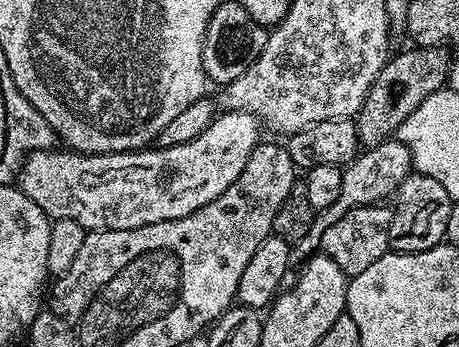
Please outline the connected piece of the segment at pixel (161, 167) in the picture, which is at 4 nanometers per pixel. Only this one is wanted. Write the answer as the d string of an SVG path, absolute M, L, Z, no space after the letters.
M226 110L215 115L204 134L180 146L101 154L33 152L18 171L16 184L51 221L80 222L91 232L136 230L161 220L184 218L220 198L240 178L252 150L258 147L258 128L260 122L250 112Z

